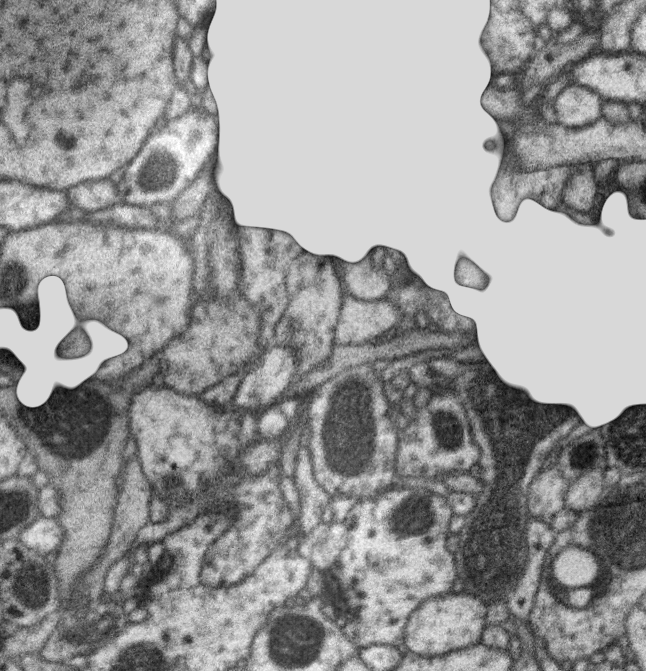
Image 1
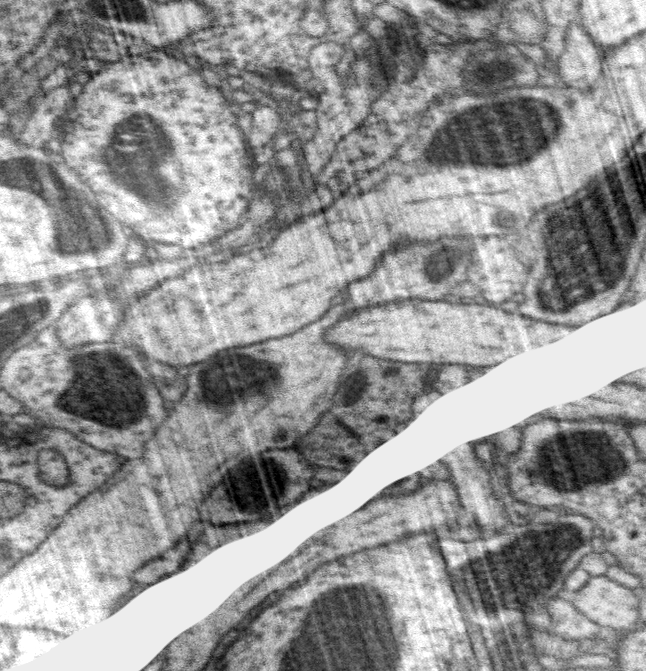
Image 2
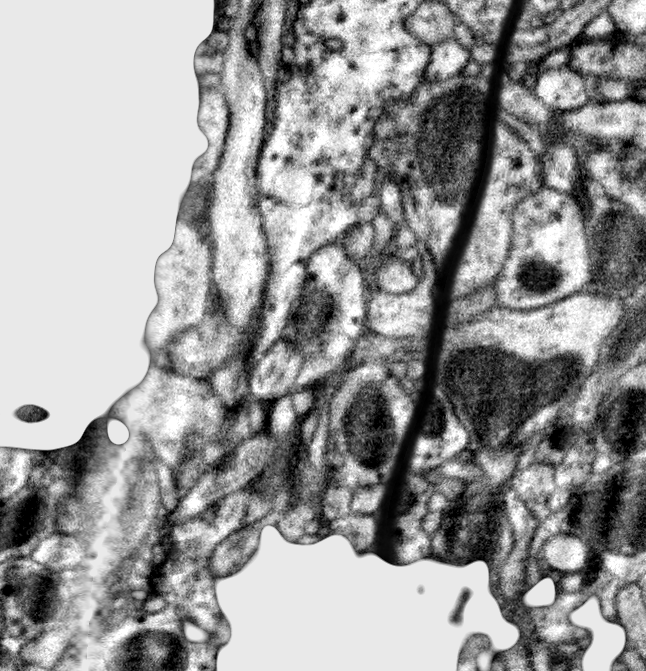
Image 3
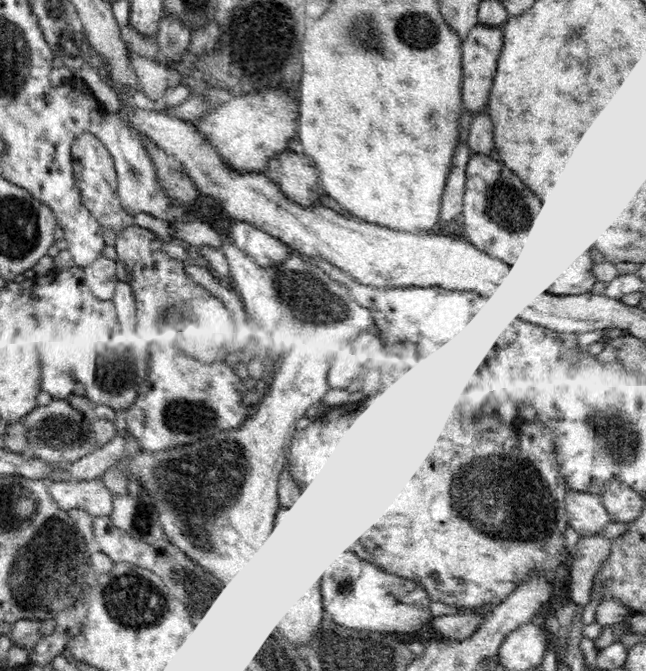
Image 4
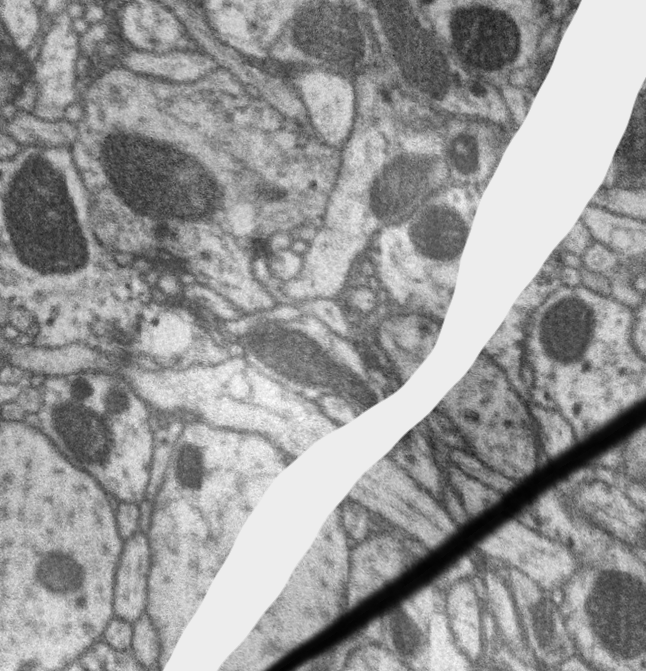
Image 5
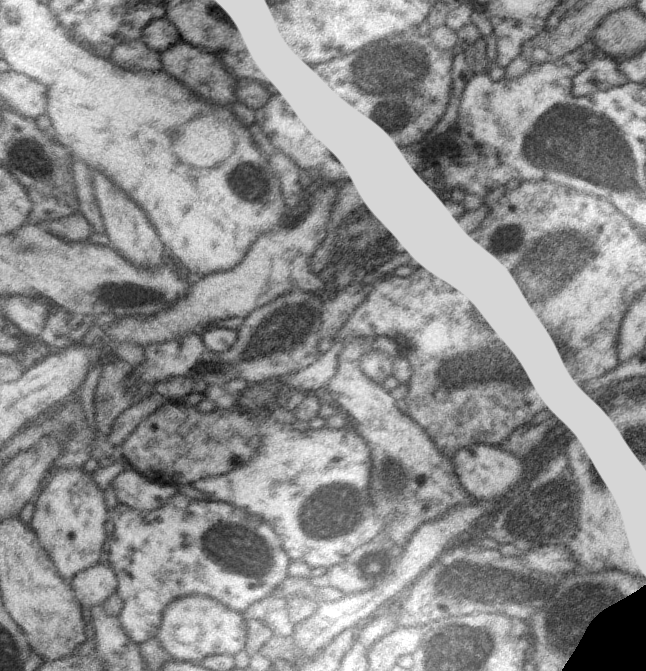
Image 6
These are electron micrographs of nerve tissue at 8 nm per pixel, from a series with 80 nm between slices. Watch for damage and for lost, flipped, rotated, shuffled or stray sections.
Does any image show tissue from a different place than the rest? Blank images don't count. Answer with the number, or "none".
2

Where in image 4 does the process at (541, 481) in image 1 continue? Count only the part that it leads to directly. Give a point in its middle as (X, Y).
(91, 497)

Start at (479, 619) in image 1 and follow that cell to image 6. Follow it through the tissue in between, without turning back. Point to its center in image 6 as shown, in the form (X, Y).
(195, 630)

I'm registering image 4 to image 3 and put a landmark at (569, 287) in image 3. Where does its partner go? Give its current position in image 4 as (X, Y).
(333, 611)

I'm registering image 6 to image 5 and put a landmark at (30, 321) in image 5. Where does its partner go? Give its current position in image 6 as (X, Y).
(503, 80)

